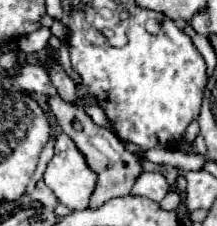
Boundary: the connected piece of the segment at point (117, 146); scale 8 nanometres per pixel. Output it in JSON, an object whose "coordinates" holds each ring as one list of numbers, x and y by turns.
{"coordinates":[[52,97,50,99,50,109,52,109,58,125,62,127,62,131,76,143,76,147,84,153,88,165,98,173,98,185,96,185,96,191,90,197,90,207,92,209,100,207,108,199,114,199,114,197,126,197,130,193,134,181,142,173,140,157,128,153,114,131,94,125,92,119,82,109,82,105,76,105,76,103,70,105,70,103,64,103,60,97]]}

